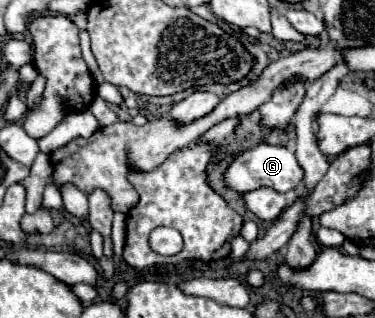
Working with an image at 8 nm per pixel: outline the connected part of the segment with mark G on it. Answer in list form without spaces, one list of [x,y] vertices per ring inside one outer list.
[[[260,143],[258,147],[240,153],[232,165],[228,167],[224,181],[228,187],[232,187],[238,193],[248,193],[248,191],[256,191],[260,187],[272,187],[274,191],[280,193],[288,193],[292,189],[296,189],[304,179],[304,171],[296,161],[296,155],[284,147],[284,145],[268,145],[268,143]]]

